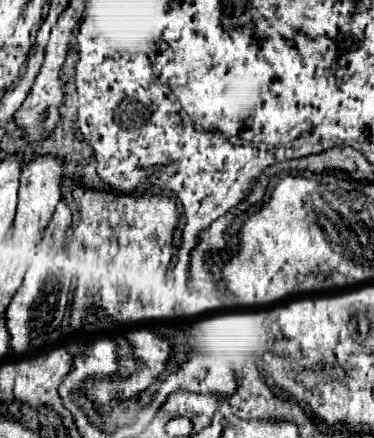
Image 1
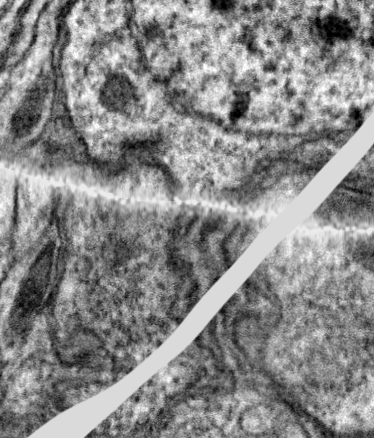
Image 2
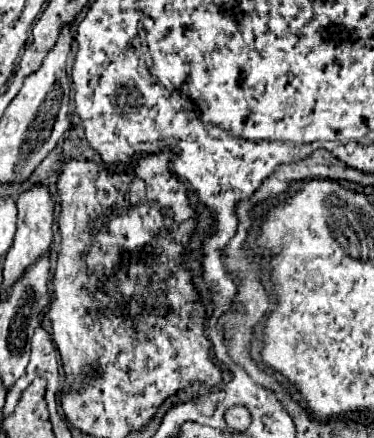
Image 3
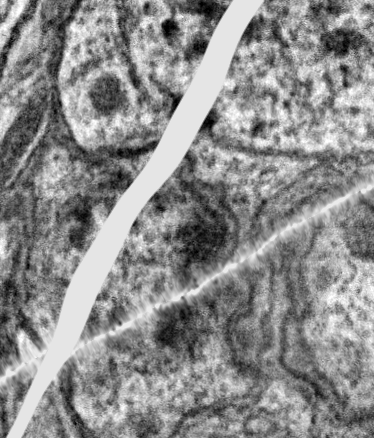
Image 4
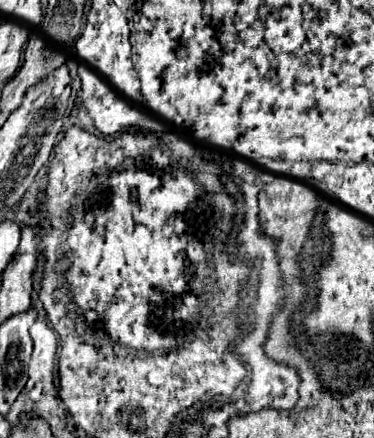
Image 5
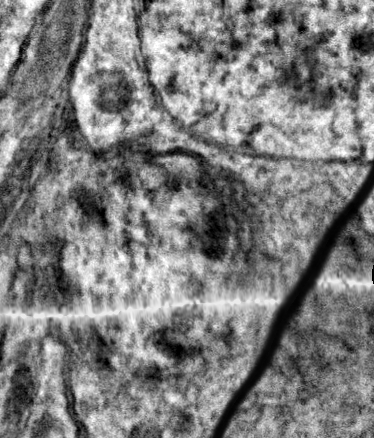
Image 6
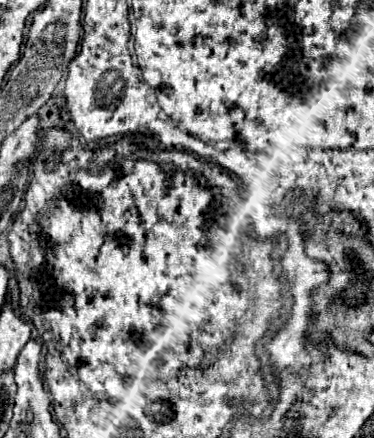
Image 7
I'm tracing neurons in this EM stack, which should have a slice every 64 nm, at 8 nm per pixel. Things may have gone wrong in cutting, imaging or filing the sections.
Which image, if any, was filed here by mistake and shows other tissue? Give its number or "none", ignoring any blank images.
none

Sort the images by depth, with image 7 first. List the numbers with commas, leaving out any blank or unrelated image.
7, 6, 5, 4, 3, 2, 1

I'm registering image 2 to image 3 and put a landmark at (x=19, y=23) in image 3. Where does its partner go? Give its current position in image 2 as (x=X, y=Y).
(x=6, y=13)

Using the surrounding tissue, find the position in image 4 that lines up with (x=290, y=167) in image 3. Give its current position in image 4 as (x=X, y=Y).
(x=299, y=176)

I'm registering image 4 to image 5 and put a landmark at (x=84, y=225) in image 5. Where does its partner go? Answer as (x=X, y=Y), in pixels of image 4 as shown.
(x=58, y=233)

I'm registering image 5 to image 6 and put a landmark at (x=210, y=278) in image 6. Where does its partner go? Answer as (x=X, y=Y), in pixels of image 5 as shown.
(x=203, y=260)

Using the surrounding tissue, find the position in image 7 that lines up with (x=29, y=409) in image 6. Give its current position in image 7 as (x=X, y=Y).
(x=12, y=409)

